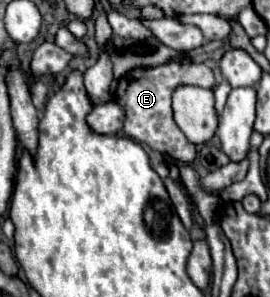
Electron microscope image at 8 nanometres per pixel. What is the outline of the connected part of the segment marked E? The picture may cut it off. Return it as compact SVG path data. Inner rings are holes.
M168 61L166 65L158 65L150 69L134 69L118 81L114 101L126 113L124 127L122 127L126 137L138 143L144 143L154 151L170 155L176 161L192 163L196 157L196 147L184 137L184 133L174 123L172 107L170 107L170 95L176 89L176 85L182 85L182 83L212 89L214 73L206 63L178 63L178 61Z

